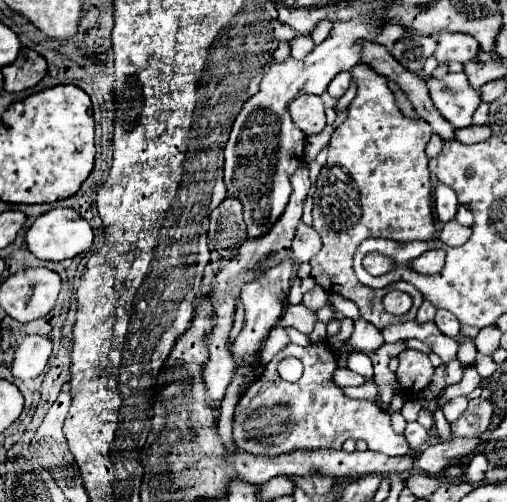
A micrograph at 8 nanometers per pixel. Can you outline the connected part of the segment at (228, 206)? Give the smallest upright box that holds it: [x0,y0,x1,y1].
[208,197,246,257]

